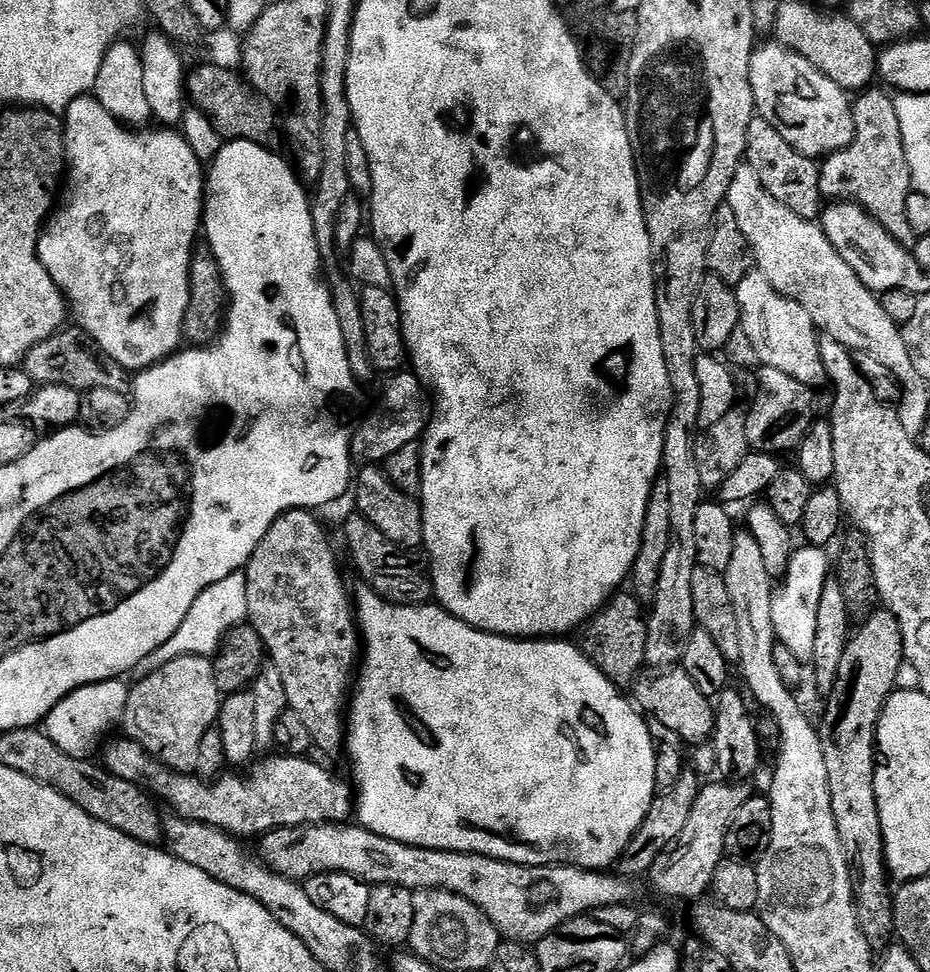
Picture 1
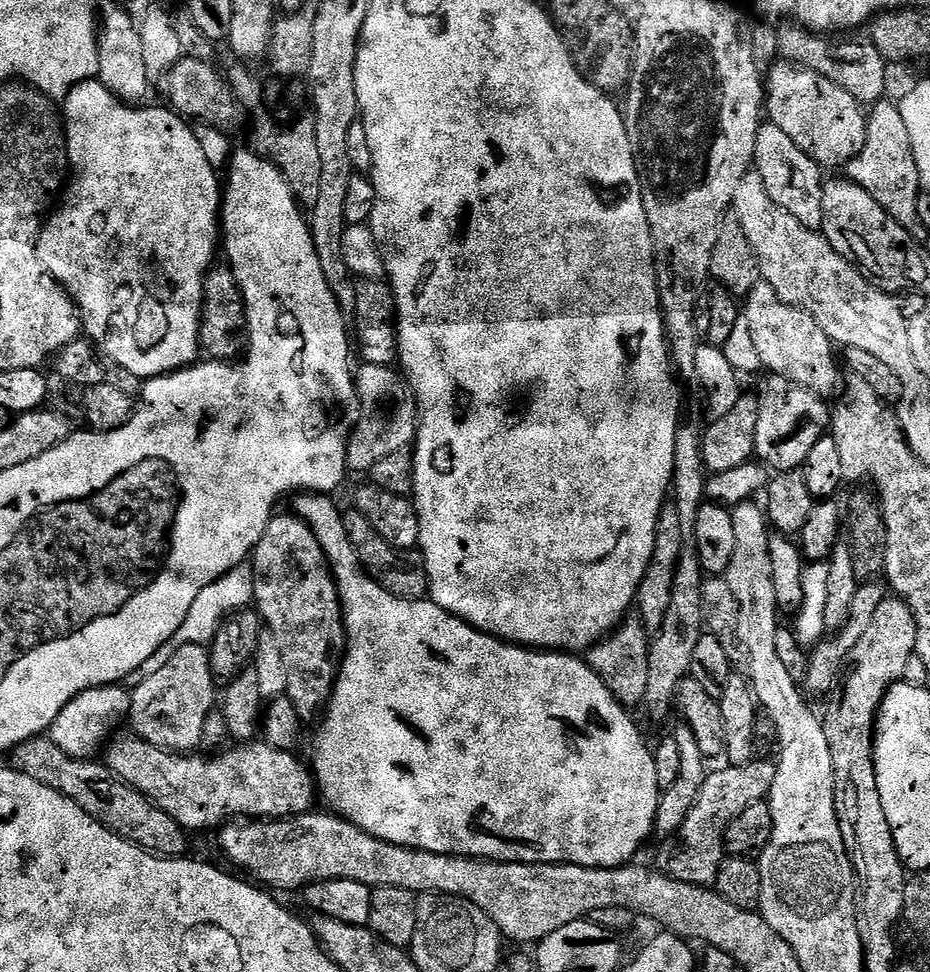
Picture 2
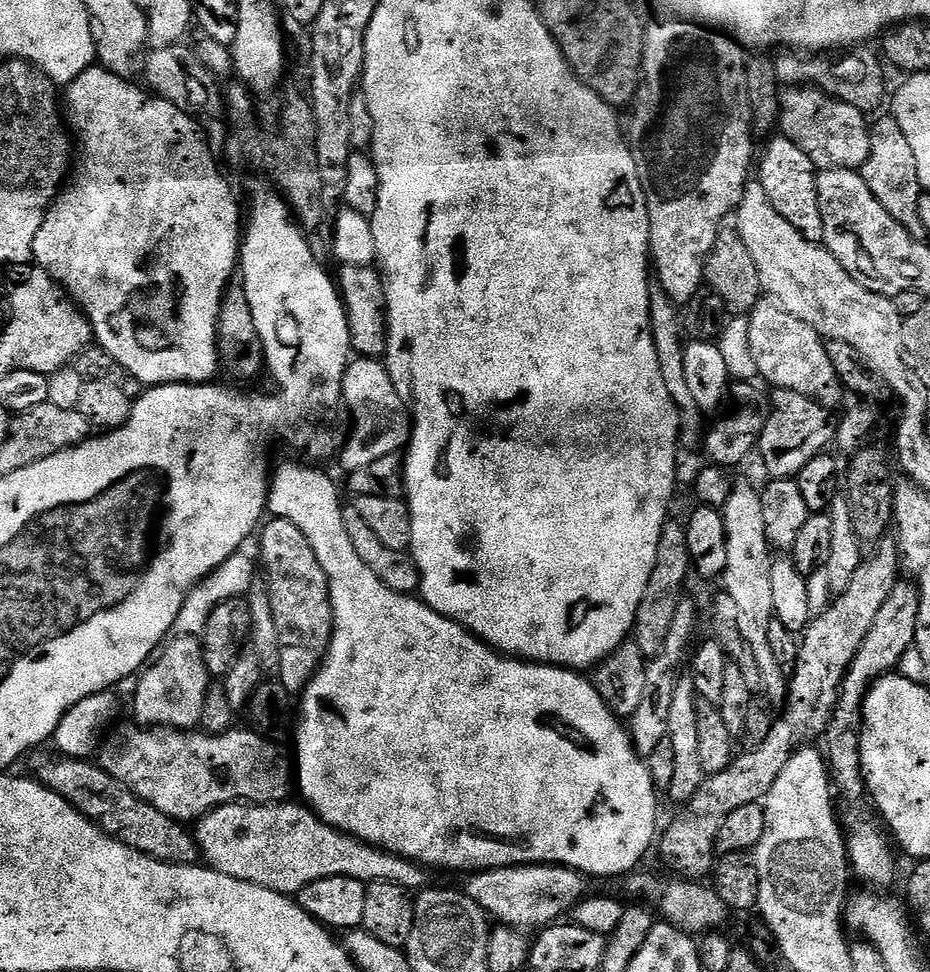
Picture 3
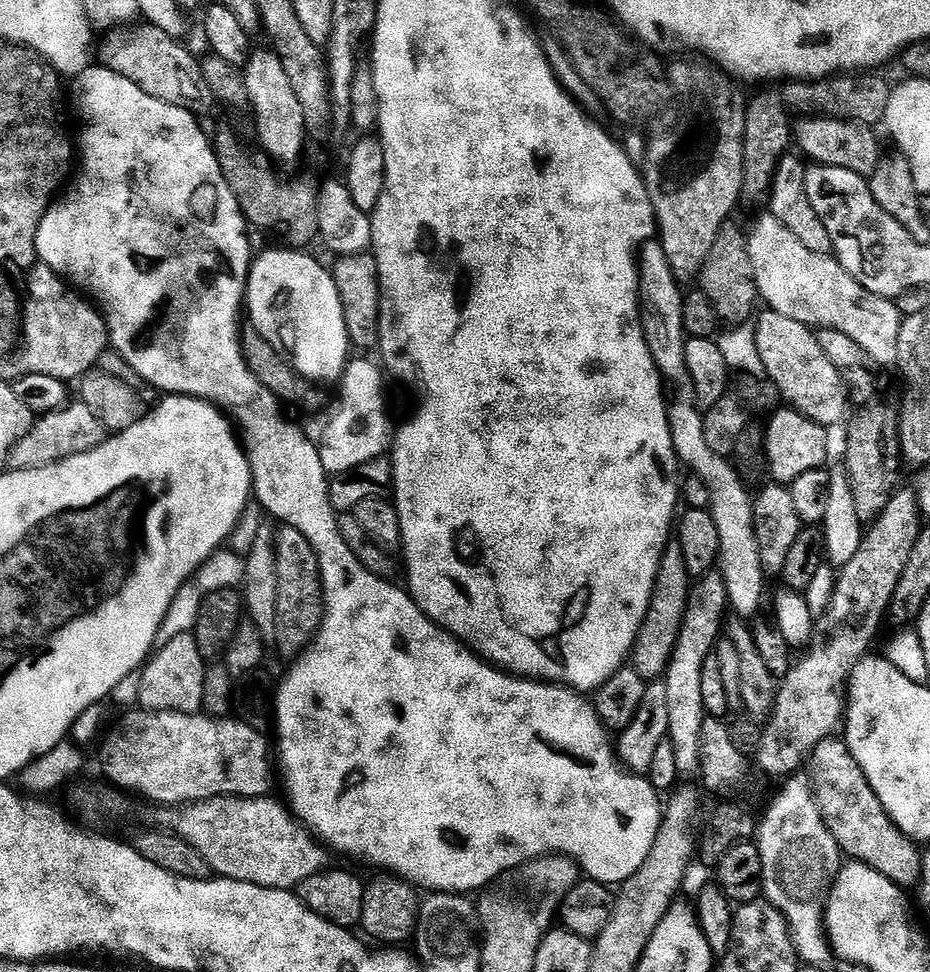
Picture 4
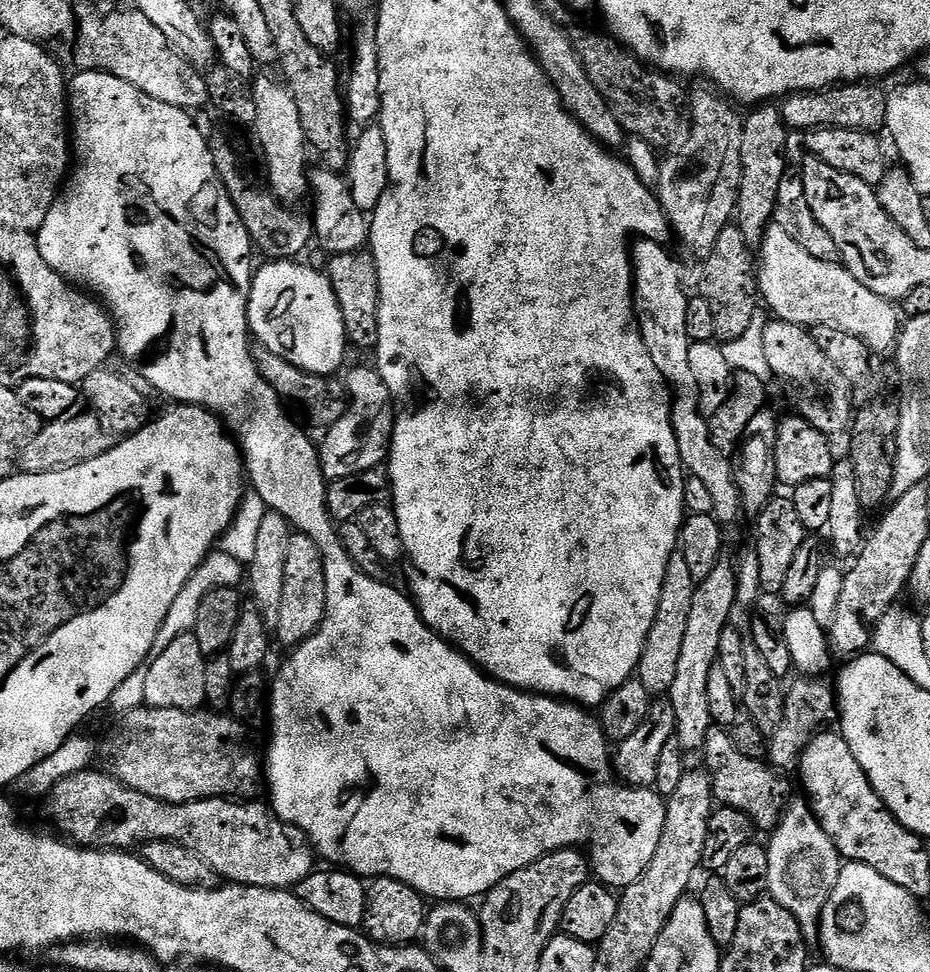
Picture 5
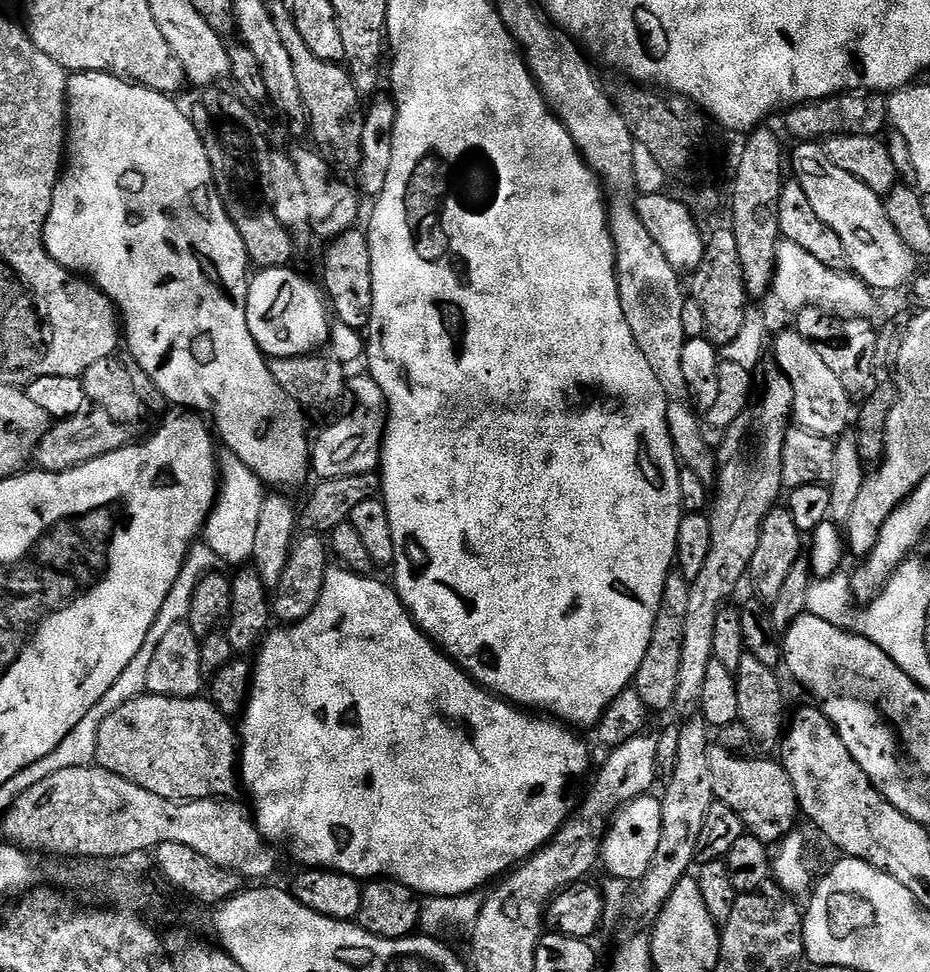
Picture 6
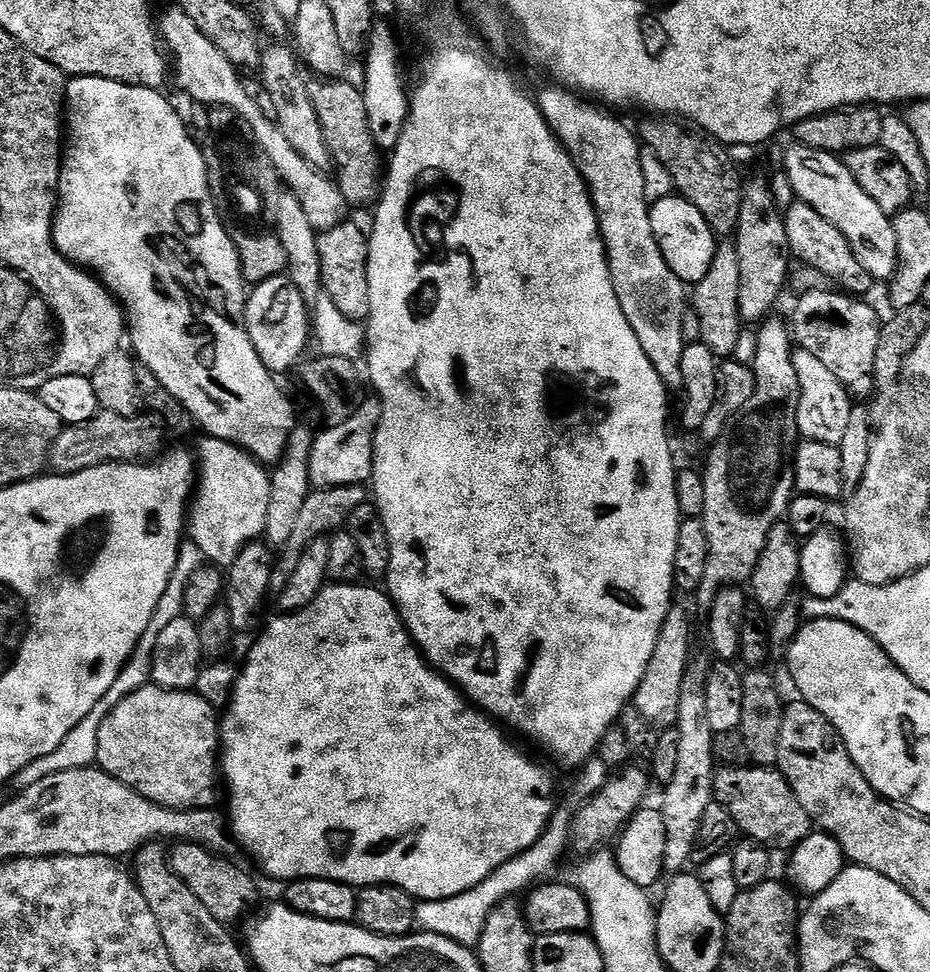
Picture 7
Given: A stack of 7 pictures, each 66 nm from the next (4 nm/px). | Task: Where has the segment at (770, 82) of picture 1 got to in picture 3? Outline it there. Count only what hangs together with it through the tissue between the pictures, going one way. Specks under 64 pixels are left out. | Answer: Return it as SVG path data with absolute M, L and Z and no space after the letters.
M792 86L780 97L779 131L818 170L841 168L851 172L863 169L872 149L872 128L869 117L841 100L835 100L815 86Z

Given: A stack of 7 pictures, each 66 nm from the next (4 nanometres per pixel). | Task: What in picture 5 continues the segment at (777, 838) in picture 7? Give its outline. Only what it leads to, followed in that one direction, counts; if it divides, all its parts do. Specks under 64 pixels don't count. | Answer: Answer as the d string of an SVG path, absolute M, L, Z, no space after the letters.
M713 726L706 734L702 749L702 757L708 763L706 771L712 778L712 795L723 807L749 816L759 831L761 828L764 834L771 833L789 803L788 784L780 777L783 775L763 759L751 760L746 753L739 752L735 742L724 732L727 731L723 727Z

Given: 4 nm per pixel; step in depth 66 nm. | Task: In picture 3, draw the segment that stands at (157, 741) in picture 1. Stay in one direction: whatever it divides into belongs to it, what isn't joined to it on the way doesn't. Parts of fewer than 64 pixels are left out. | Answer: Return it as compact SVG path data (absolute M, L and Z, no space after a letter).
M176 636L169 639L159 655L139 675L138 690L130 698L130 704L136 711L135 723L149 728L177 730L192 730L199 725L210 677L204 661L204 646L197 637Z

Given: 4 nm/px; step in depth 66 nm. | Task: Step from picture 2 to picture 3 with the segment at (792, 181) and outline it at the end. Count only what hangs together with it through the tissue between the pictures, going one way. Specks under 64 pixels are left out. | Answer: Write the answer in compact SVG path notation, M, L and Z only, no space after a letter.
M782 134L776 137L777 140L772 138L767 141L768 149L761 160L759 157L758 183L762 190L766 190L770 206L774 206L774 210L778 210L778 214L782 214L782 218L786 218L786 222L790 222L790 226L794 226L794 230L802 234L802 238L806 238L811 244L821 243L824 239L824 227L816 189L818 169L814 162L810 162L810 158L806 158L806 154L802 154L802 150L798 150L798 146L794 146L794 142L790 142Z

